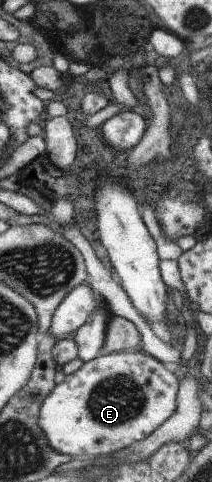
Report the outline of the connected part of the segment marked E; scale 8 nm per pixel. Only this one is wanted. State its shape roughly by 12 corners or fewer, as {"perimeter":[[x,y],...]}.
{"perimeter":[[142,350],[88,361],[48,395],[53,451],[108,457],[177,412]]}

